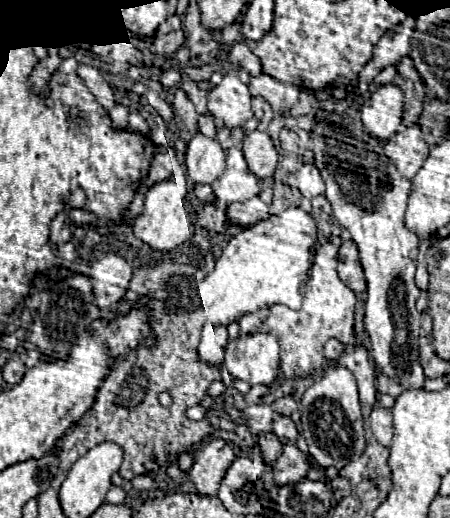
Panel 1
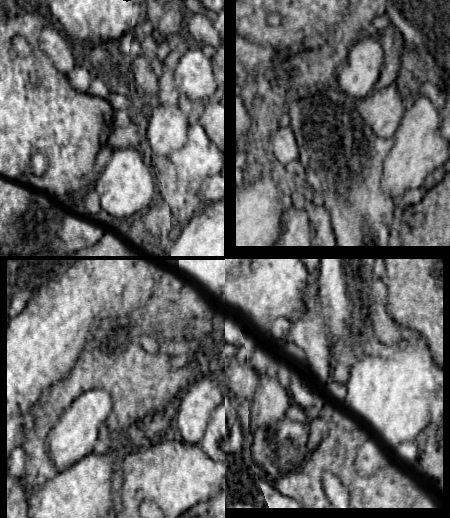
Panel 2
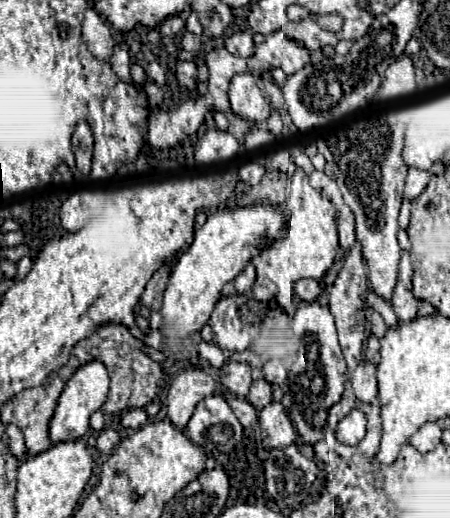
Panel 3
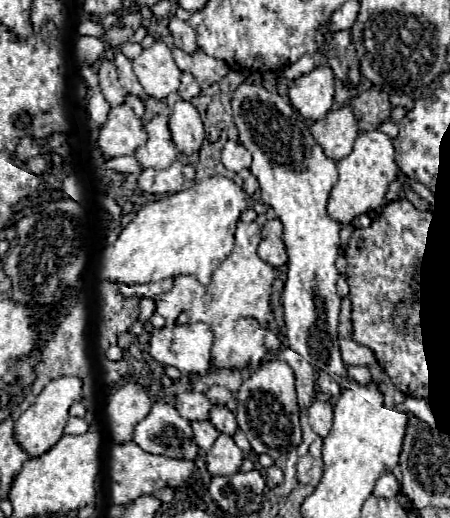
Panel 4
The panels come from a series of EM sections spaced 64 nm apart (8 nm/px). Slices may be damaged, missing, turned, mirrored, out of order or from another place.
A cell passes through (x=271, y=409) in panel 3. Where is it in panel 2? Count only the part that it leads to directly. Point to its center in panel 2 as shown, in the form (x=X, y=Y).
(x=269, y=404)

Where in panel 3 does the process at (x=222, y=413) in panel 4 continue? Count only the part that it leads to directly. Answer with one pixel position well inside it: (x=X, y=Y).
(x=261, y=395)

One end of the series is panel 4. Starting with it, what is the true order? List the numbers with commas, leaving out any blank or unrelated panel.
4, 1, 2, 3

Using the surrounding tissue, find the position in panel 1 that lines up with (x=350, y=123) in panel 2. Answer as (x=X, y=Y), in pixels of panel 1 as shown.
(x=374, y=162)

